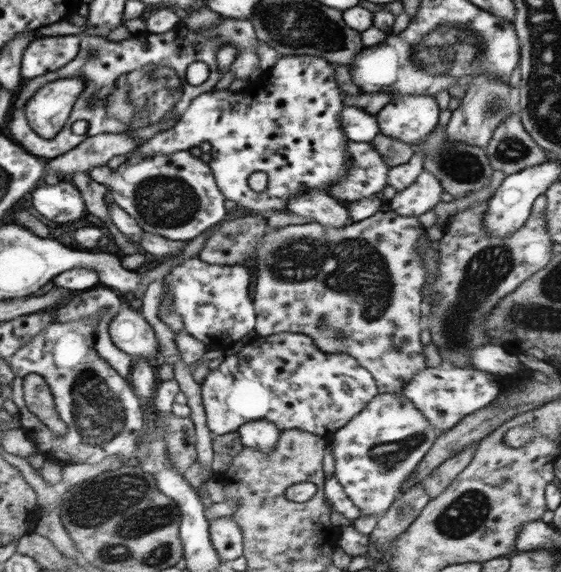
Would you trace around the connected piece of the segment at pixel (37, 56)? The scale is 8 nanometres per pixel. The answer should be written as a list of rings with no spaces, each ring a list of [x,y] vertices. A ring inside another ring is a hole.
[[[82,35],[36,37],[24,50],[22,72],[24,79],[33,79],[57,72],[80,52]]]

